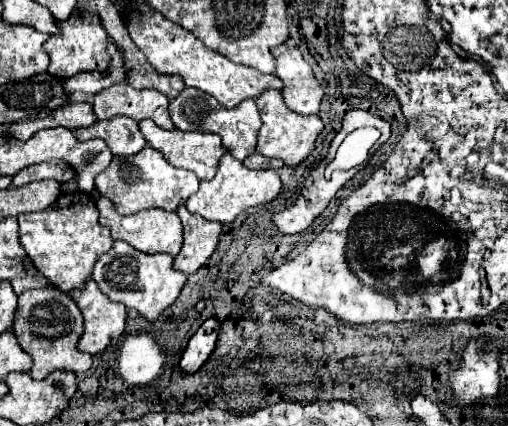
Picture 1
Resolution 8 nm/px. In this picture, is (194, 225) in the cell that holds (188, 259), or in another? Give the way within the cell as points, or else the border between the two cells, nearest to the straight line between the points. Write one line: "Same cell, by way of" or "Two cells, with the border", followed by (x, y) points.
Same cell, by way of (197, 255)

